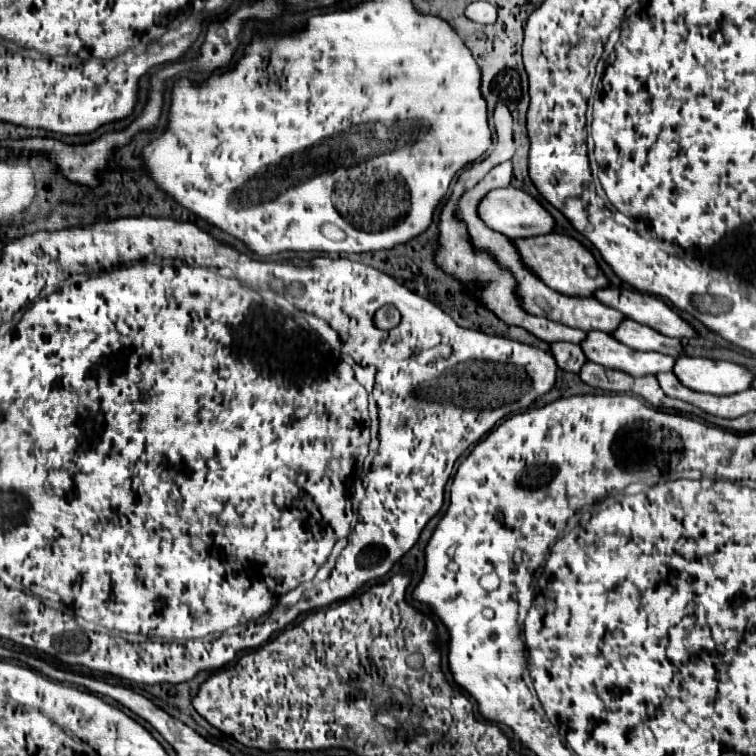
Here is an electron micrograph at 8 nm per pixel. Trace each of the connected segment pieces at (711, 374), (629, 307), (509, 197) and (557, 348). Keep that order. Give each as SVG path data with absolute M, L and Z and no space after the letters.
M686 355L676 359L674 373L686 387L712 395L740 393L754 381L754 373L744 365Z
M610 287L610 289L600 289L596 293L596 299L600 299L604 305L612 309L620 309L624 317L644 323L668 337L676 339L700 337L700 333L686 319L682 319L670 305L666 305L662 299L654 295L638 293L632 289Z
M502 187L502 189L494 189L490 191L478 205L478 213L482 217L482 221L494 229L500 231L512 239L516 237L534 237L534 235L548 235L554 231L556 221L552 219L552 215L526 191L516 189L516 187Z
M560 341L560 343L552 343L550 347L552 347L552 355L554 355L554 359L556 359L558 367L560 367L560 369L564 369L564 371L580 373L582 365L588 361L580 345Z

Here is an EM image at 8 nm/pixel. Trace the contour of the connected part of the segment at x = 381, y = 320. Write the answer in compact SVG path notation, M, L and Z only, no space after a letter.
M384 305L376 311L374 323L378 329L392 329L400 323L400 311L394 305Z

